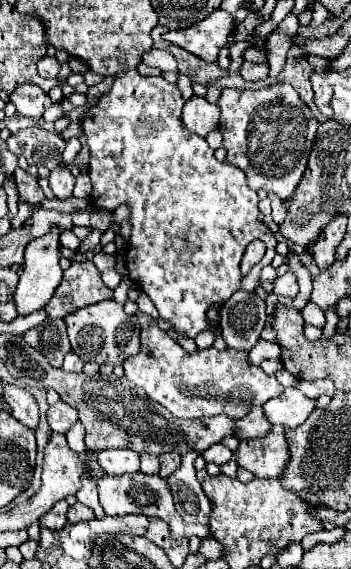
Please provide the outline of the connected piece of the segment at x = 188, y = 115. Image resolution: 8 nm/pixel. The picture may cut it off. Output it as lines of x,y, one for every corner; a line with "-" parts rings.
192,96
186,100
182,108
182,122
190,132
196,132
198,136
206,136
208,132
218,128
218,106
210,104
202,96

